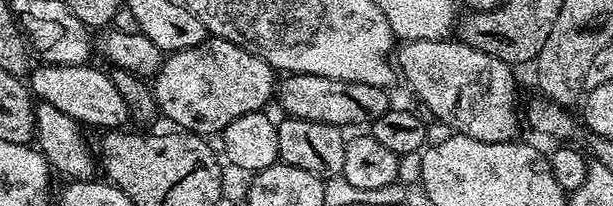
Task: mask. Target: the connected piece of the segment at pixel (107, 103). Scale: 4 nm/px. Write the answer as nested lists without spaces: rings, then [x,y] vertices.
[[[94,64],[35,65],[28,74],[28,89],[38,102],[47,102],[52,104],[52,108],[60,108],[60,112],[64,112],[64,116],[76,119],[86,128],[102,126],[103,131],[116,130],[125,127],[130,122],[128,104],[124,104],[124,99],[120,96],[116,84],[112,84],[109,73],[105,69],[97,70]]]

